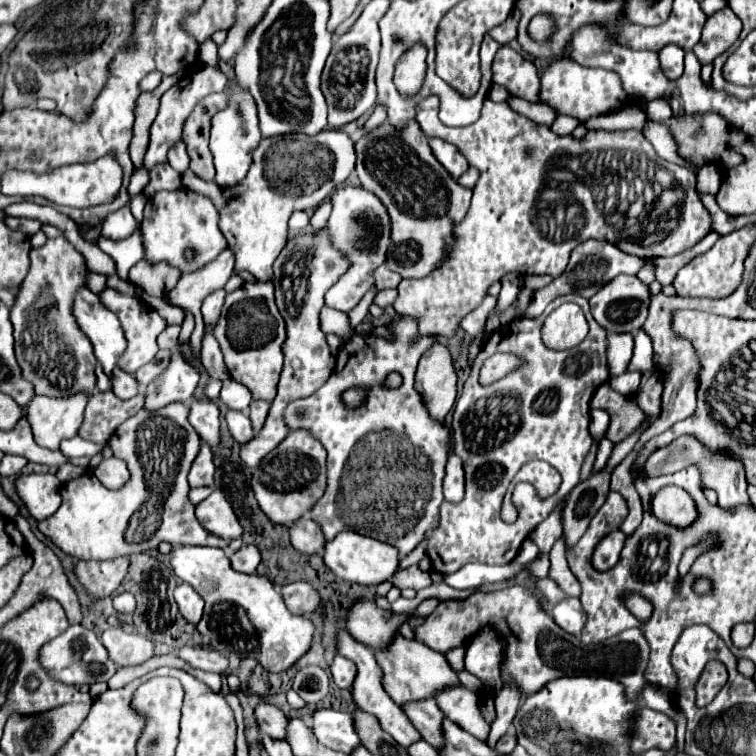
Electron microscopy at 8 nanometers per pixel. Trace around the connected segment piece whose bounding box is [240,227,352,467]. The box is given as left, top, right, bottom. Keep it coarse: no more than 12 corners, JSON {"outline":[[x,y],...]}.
{"outline":[[328,227],[296,233],[274,261],[286,321],[278,395],[240,449],[258,467],[286,437],[284,407],[330,377],[326,291],[350,269]]}

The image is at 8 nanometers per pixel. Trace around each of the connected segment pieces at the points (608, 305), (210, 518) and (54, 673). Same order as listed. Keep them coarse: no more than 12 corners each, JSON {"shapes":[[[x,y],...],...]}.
{"shapes":[[[620,275],[590,297],[608,333],[636,333],[650,293],[634,275]],[[214,489],[196,517],[226,541],[244,533],[224,493]],[[70,625],[38,661],[66,685],[108,681],[118,669],[94,631]]]}

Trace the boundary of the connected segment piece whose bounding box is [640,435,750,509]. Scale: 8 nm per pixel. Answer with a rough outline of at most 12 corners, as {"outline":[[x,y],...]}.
{"outline":[[694,435],[656,449],[644,477],[698,467],[718,505],[750,503],[744,465]]}

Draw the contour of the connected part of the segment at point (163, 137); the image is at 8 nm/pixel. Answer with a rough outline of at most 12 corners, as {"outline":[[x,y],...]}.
{"outline":[[204,65],[162,95],[144,167],[166,161],[194,105],[228,83]]}

